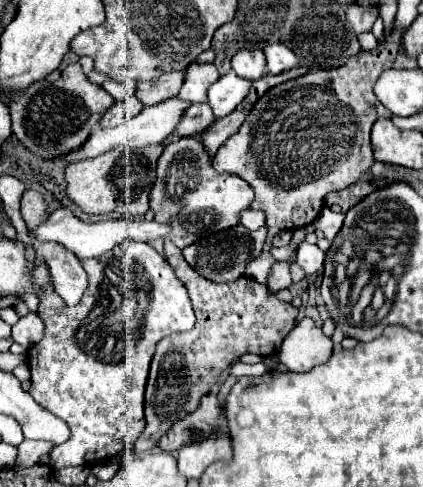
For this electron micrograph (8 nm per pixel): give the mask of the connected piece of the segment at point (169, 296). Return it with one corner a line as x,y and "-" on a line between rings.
128,239
116,245
116,249
112,249
112,253
106,253
104,257
82,259
82,265
88,271
90,287
88,293
84,293
80,305
74,307
64,305
64,299
48,289
48,271
44,269
44,265
34,271
36,285
44,285
44,293
40,293
38,315
46,325
46,335
38,345
34,345
28,357
32,373
30,395
42,407
64,419
72,431
68,443
54,447
54,469
70,465
92,467
114,457
122,449
132,449
134,441
146,425
144,387
156,345
170,333
192,329
196,321
188,291
184,289
168,261
158,255
156,249
148,243
136,243

